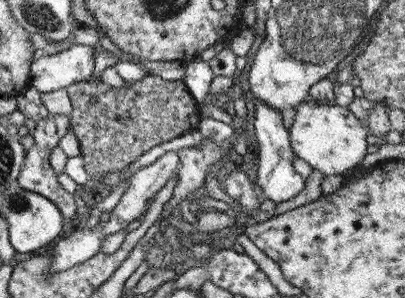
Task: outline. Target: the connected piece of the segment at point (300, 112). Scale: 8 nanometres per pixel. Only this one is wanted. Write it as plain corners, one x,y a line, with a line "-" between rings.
303,101
295,109
293,123
288,129
295,157
307,161
313,169
326,176
342,175
363,161
367,155
368,131
364,122
355,117
345,105

